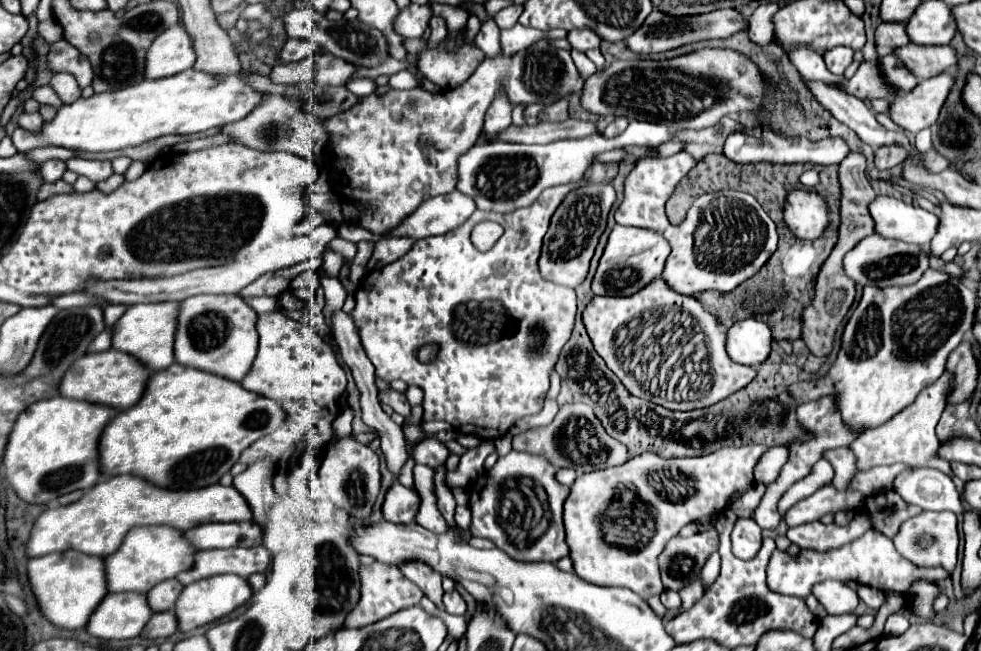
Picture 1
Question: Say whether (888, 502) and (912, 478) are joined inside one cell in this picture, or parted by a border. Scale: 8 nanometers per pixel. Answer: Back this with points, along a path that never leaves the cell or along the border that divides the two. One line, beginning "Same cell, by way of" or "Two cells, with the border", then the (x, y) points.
Two cells, with the border (892, 490), (896, 491), (906, 502), (909, 502), (911, 505), (916, 505), (917, 507), (920, 507), (922, 511)

